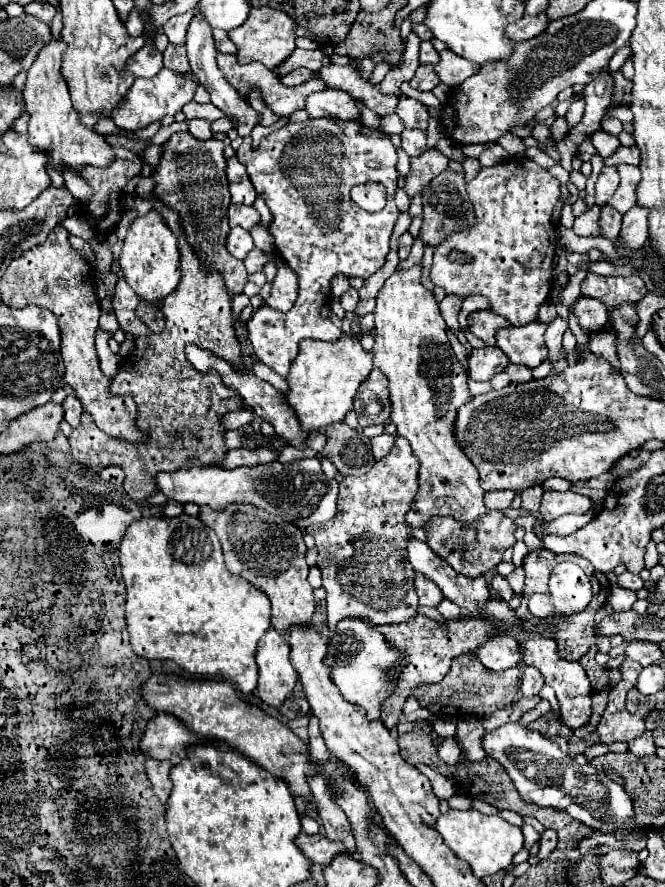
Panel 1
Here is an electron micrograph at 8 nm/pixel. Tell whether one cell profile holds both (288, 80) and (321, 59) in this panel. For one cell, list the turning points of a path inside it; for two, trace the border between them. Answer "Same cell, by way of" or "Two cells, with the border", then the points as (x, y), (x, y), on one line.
Two cells, with the border (280, 77), (285, 76), (286, 74), (289, 74), (290, 72), (293, 72), (297, 69), (308, 69), (310, 72), (319, 73)

